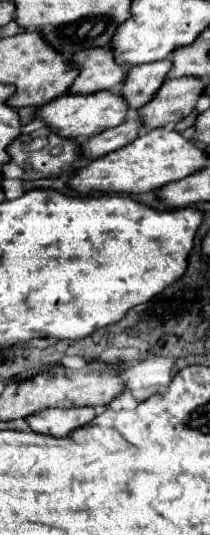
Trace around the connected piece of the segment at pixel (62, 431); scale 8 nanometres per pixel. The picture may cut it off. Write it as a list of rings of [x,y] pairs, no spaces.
[[[78,407],[78,409],[48,409],[38,411],[36,415],[28,417],[28,425],[34,433],[52,435],[52,437],[66,437],[78,427],[88,425],[96,417],[94,407]]]

